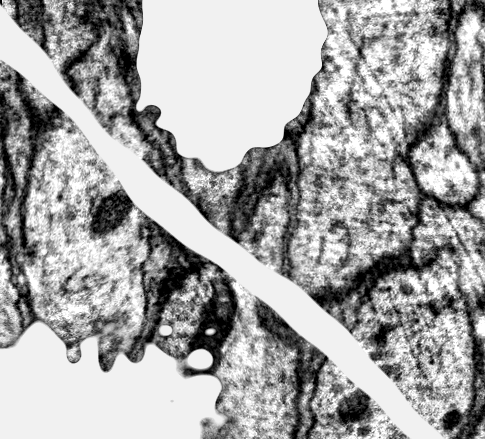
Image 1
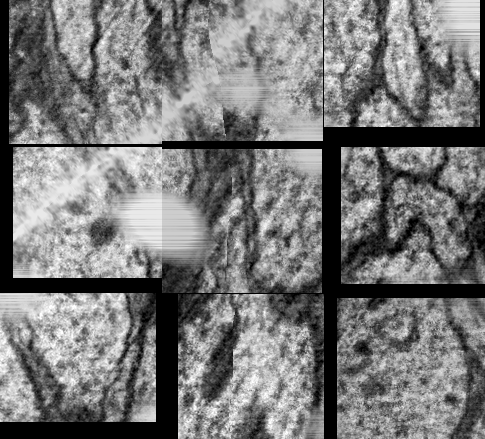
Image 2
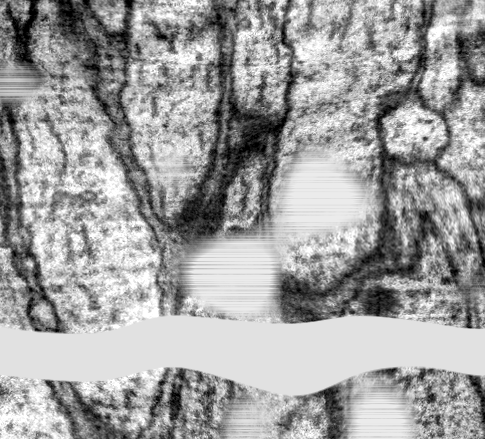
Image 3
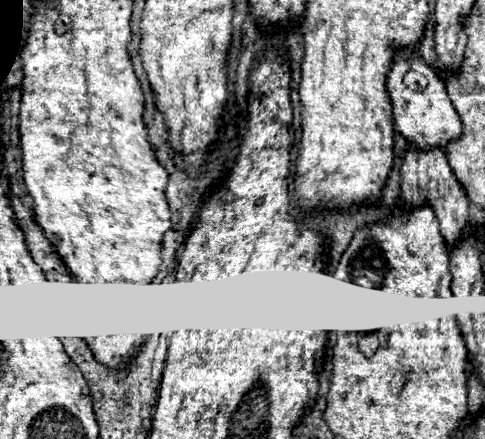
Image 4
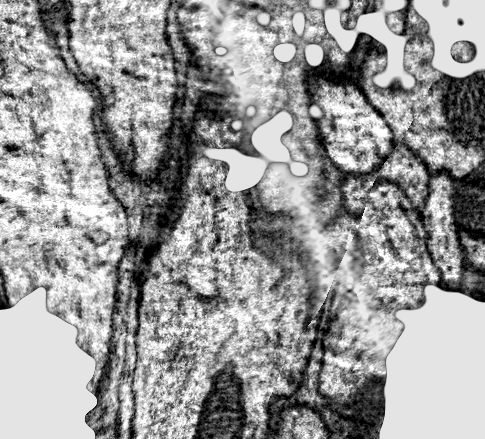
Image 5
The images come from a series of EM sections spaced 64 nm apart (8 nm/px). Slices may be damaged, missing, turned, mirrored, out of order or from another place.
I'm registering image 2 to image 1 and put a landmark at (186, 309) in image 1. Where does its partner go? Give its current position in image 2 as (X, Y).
(193, 355)

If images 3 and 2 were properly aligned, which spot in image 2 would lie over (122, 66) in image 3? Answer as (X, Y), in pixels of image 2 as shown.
(91, 98)

